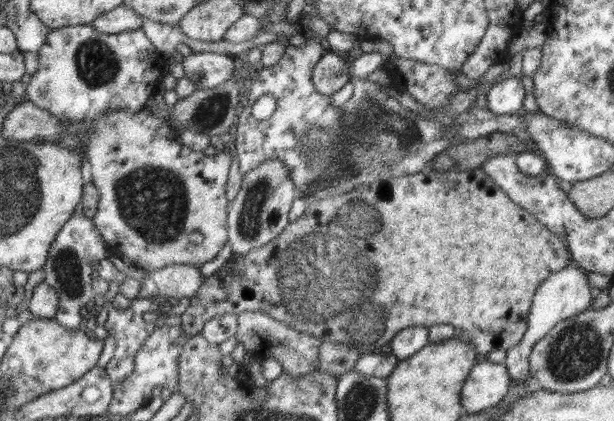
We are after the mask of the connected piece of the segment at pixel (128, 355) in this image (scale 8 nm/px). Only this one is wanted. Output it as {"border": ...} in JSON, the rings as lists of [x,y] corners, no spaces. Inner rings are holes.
{"border":[[[157,294],[154,298],[136,297],[131,301],[131,305],[125,310],[117,310],[112,306],[111,301],[106,301],[101,309],[102,317],[99,322],[106,330],[115,337],[116,349],[114,356],[106,365],[106,373],[114,384],[123,382],[134,371],[134,360],[138,353],[138,348],[146,341],[146,338],[154,331],[154,322],[143,319],[142,314],[149,311],[158,312],[161,309],[163,299]]]}

